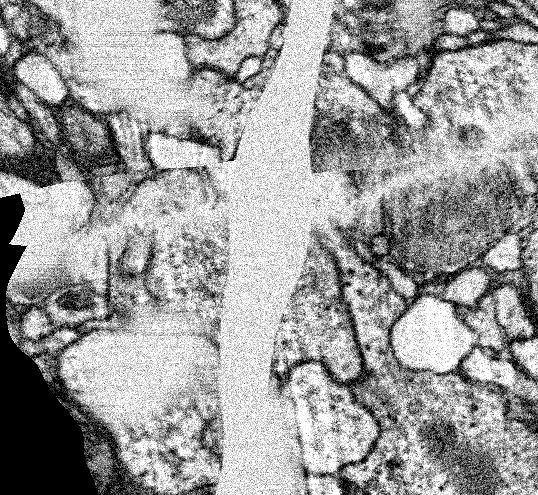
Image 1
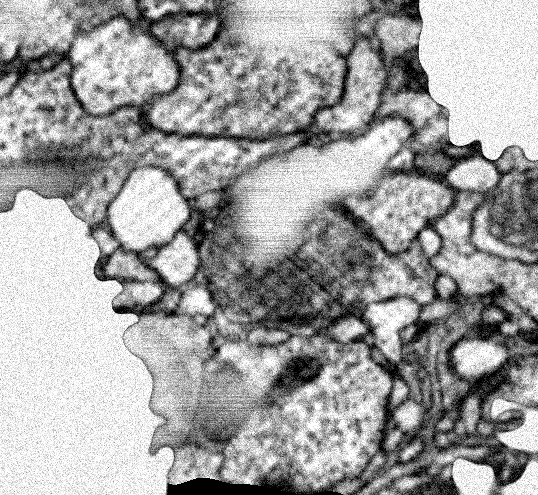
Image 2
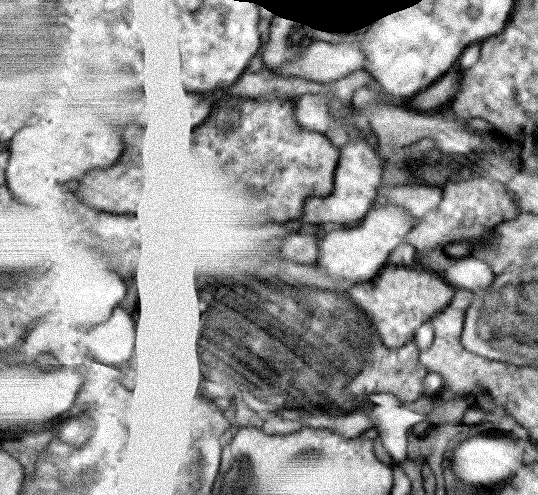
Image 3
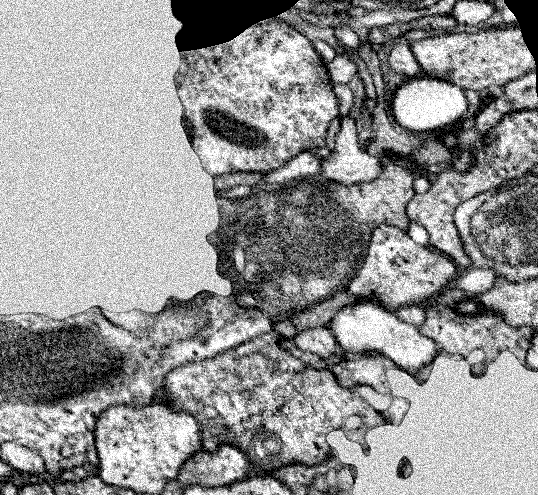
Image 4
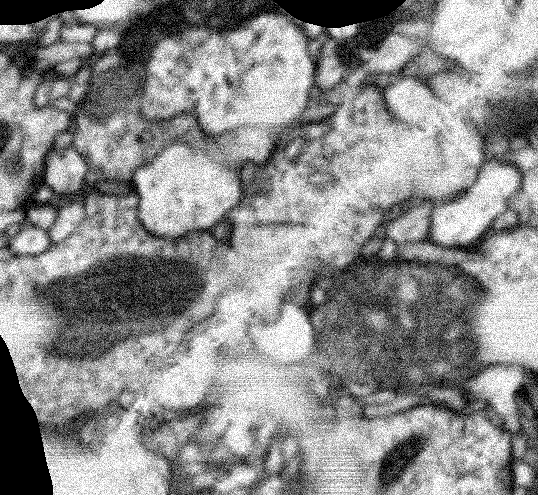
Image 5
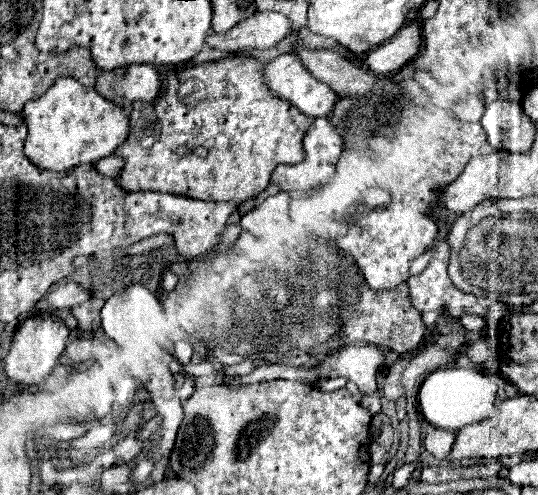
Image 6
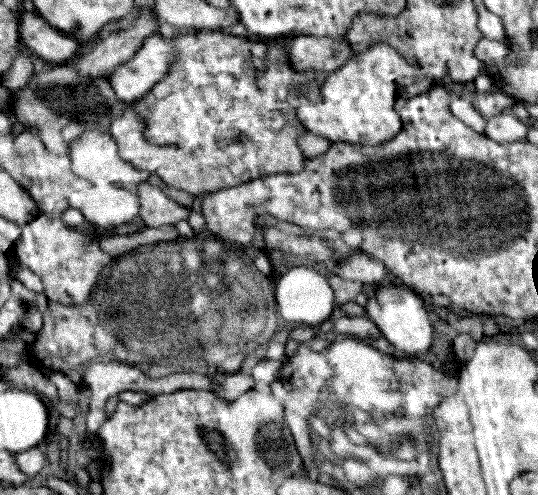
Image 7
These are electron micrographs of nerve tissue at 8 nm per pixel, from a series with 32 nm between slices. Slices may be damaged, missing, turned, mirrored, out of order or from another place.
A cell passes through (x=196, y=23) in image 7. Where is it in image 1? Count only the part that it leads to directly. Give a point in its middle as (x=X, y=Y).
(x=87, y=257)

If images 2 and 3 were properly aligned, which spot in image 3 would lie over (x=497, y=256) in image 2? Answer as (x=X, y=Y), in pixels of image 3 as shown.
(x=484, y=357)

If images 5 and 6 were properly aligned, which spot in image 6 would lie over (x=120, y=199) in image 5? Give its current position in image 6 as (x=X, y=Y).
(x=8, y=129)

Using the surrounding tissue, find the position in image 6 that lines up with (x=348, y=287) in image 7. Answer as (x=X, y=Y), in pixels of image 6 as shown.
(x=87, y=309)

